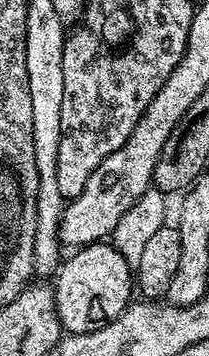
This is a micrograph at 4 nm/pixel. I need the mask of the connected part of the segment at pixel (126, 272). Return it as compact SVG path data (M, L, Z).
M111 243L86 245L73 253L76 254L59 266L54 277L60 327L65 334L98 331L106 323L114 323L133 300L134 270Z

